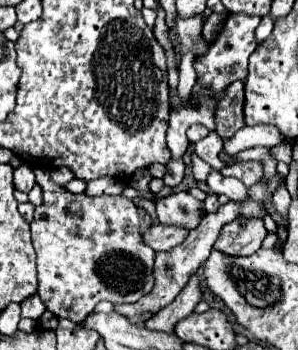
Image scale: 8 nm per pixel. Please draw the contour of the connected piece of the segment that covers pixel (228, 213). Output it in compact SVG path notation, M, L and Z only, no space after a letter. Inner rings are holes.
M227 203L227 205L221 205L217 213L209 213L203 217L201 221L201 227L197 227L197 231L189 231L189 235L185 237L183 243L179 243L177 247L173 247L171 251L161 251L155 255L155 265L153 265L153 275L155 275L155 287L149 295L145 295L143 299L139 299L137 303L131 303L131 305L115 305L115 311L125 315L131 323L139 325L139 323L145 323L147 319L151 319L159 309L167 307L181 291L181 287L187 283L189 275L193 271L197 271L205 261L207 257L211 255L213 251L213 243L217 241L219 237L219 229L225 225L225 223L231 223L233 219L237 217L237 203Z

